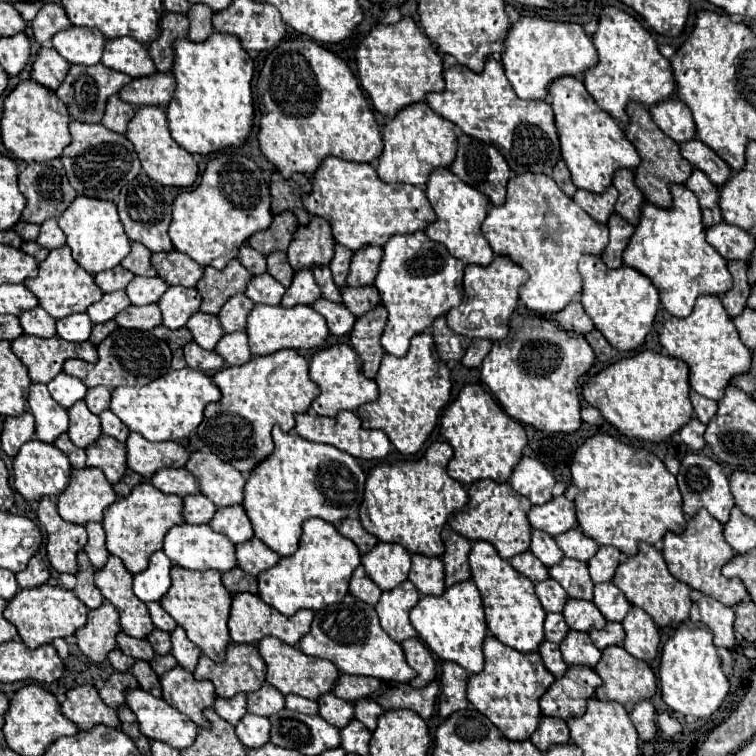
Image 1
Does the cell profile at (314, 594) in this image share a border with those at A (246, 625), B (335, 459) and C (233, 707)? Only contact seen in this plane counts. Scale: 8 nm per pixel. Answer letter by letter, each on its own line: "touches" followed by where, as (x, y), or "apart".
A: touches (282, 612)
B: touches (301, 532)
C: apart

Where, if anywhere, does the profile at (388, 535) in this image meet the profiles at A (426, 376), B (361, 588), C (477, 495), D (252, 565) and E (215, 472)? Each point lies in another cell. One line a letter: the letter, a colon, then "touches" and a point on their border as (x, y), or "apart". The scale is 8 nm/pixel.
A: touches (411, 456)
B: apart
C: touches (459, 508)
D: apart
E: apart

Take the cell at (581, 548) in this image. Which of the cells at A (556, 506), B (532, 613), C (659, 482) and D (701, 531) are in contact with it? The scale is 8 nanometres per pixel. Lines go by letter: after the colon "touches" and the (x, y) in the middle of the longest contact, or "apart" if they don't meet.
A: touches (566, 531)
B: apart
C: touches (587, 536)
D: apart

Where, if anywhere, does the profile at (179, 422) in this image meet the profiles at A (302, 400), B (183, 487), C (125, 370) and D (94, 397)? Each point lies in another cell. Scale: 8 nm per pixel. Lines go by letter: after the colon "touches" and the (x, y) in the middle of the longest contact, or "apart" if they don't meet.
A: touches (211, 402)
B: apart
C: touches (143, 384)
D: touches (110, 399)

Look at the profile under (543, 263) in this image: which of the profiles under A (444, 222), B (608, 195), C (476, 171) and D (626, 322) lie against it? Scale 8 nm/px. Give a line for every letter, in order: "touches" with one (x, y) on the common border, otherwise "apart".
A: touches (482, 233)
B: touches (586, 212)
C: touches (505, 194)
D: touches (578, 269)

